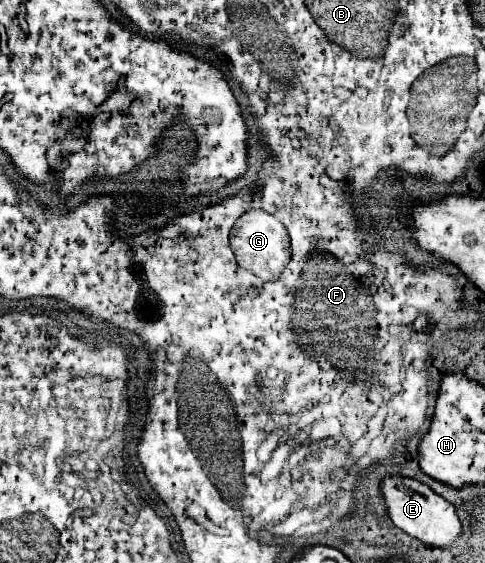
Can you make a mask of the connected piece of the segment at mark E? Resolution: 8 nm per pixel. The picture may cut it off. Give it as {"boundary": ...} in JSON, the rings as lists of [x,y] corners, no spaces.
{"boundary":[[[389,476],[383,480],[381,488],[385,494],[385,504],[387,504],[391,520],[395,522],[395,526],[405,530],[409,536],[413,536],[429,546],[449,546],[451,542],[455,542],[461,536],[463,524],[461,524],[453,504],[449,504],[439,494],[435,494],[429,486],[425,486],[417,480],[411,480],[411,478]]]}

